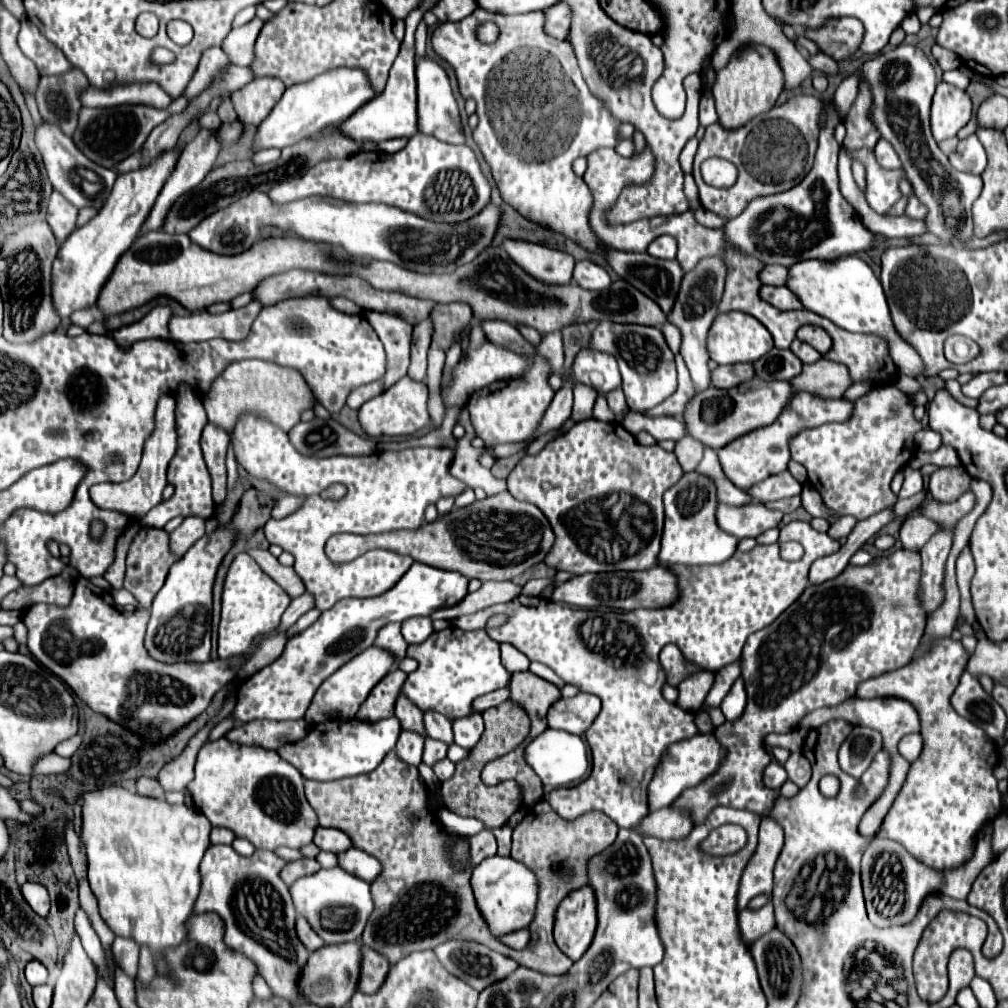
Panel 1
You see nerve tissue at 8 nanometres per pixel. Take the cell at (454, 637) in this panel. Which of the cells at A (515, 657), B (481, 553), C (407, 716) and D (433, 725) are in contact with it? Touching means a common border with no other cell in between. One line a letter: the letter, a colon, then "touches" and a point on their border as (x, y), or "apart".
A: touches (501, 660)
B: apart
C: touches (412, 701)
D: touches (439, 712)

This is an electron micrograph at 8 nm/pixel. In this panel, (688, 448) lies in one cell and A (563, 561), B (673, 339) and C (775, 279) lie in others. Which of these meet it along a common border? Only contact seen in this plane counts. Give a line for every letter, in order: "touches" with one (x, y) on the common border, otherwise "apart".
A: touches (678, 461)
B: apart
C: apart

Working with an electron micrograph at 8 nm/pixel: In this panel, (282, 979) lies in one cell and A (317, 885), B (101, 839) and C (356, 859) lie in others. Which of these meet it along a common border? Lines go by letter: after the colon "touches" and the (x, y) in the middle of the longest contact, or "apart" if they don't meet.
A: touches (292, 901)
B: touches (200, 878)
C: apart

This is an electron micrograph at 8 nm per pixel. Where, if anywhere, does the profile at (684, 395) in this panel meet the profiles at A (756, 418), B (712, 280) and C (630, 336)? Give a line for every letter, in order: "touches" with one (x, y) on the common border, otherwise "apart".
A: touches (686, 404)
B: touches (688, 372)
C: touches (673, 392)

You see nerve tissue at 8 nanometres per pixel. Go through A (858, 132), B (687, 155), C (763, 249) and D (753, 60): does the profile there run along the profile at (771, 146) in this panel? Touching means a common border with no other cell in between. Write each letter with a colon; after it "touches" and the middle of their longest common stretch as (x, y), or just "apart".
A: apart
B: touches (694, 157)
C: touches (783, 190)
D: touches (743, 124)

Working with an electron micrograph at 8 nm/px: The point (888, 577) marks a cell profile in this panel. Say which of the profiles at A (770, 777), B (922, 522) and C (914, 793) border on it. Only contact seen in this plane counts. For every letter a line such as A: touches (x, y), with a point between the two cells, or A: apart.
A: touches (762, 779)
B: touches (910, 550)
C: touches (881, 674)

